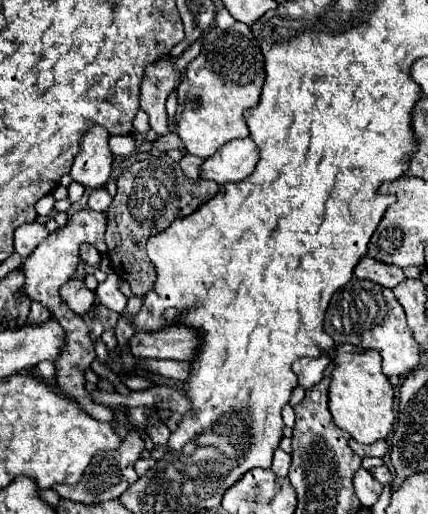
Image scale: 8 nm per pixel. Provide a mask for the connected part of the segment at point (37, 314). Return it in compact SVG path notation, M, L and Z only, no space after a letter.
M33 302L27 322L45 322L47 318L51 318L51 312L41 302Z

